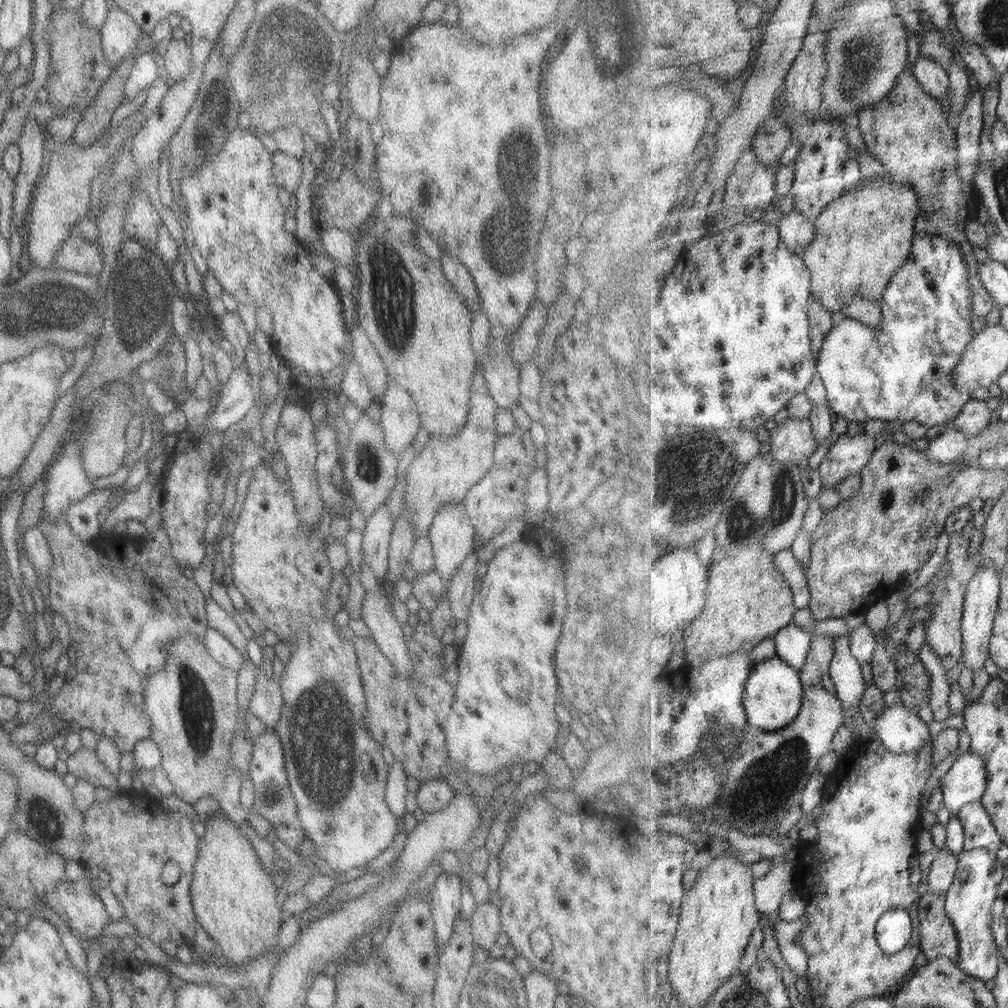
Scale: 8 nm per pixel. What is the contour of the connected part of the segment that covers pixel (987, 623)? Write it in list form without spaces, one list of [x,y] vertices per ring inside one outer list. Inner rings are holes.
[[[994,566],[980,567],[971,579],[965,598],[962,620],[963,660],[965,668],[970,668],[974,674],[979,670],[985,670],[987,656],[990,656],[990,642],[993,636],[994,622],[999,611],[1000,598],[1000,574]]]

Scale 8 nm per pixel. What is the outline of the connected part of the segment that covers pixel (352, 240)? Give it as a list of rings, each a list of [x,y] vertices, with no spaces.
[[[331,228],[318,230],[323,248],[332,262],[343,266],[351,266],[355,258],[356,236],[348,232]]]

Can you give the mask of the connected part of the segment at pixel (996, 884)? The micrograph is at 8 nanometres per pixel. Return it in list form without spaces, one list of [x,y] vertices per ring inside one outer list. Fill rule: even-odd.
[[[979,848],[976,850],[963,851],[958,855],[958,870],[955,876],[955,883],[951,885],[951,888],[946,892],[946,911],[947,916],[951,919],[951,922],[955,925],[955,931],[957,931],[957,937],[959,937],[959,960],[957,964],[962,967],[967,974],[986,982],[986,985],[991,990],[994,989],[995,979],[998,977],[1001,960],[1001,949],[998,946],[994,938],[994,904],[996,898],[1001,892],[1000,886],[1003,880],[1006,878],[1004,875],[1007,864],[999,862],[995,857],[995,854],[991,854],[991,850],[987,848]]]

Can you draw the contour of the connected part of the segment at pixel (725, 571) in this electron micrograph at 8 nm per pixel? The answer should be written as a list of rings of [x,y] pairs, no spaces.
[[[750,546],[739,554],[728,554],[722,551],[720,560],[713,561],[708,567],[709,582],[706,592],[706,602],[703,613],[682,633],[682,650],[680,652],[680,667],[697,668],[710,660],[729,656],[740,652],[751,652],[765,638],[773,638],[781,629],[793,623],[797,612],[792,588],[777,570],[775,552],[765,551],[764,546]]]

